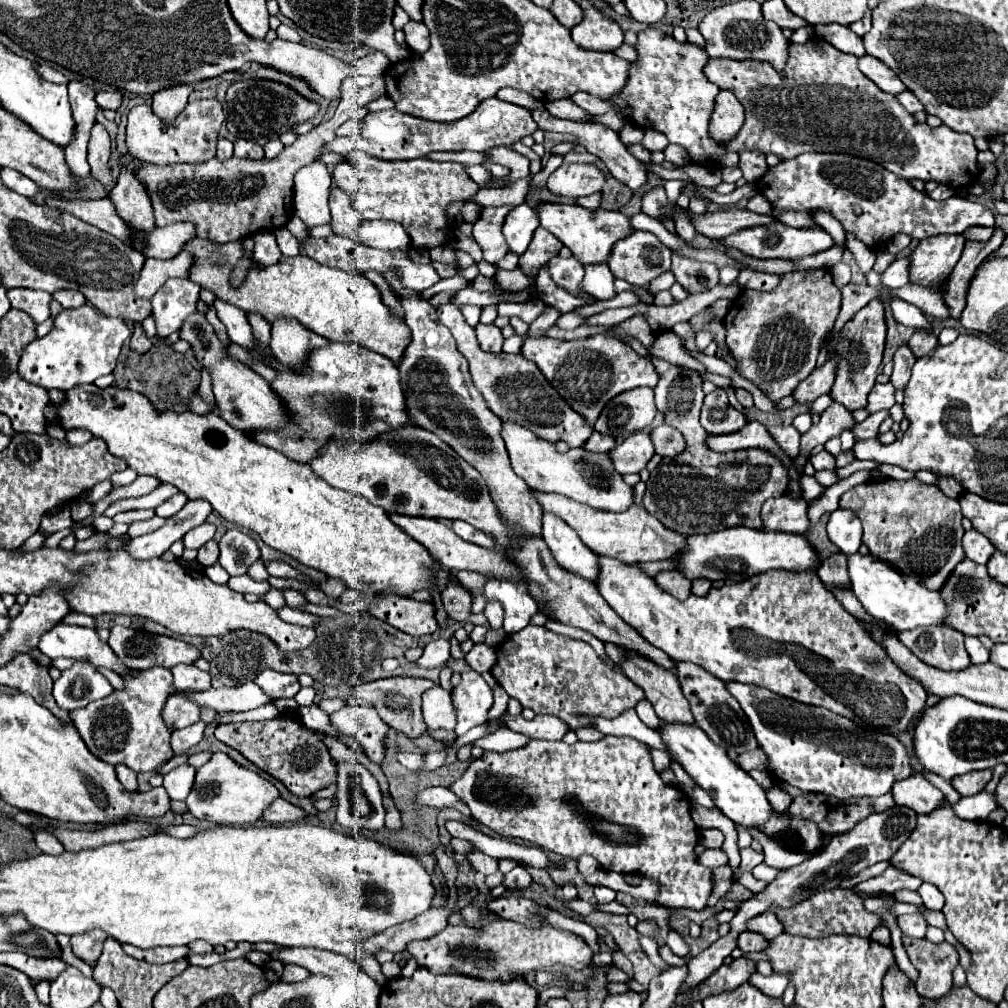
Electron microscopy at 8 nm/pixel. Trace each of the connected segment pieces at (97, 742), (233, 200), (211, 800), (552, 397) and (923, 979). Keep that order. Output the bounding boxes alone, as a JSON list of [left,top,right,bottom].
[[69,666,173,772],[119,76,385,242],[187,752,281,826],[437,304,593,448],[903,938,959,996]]

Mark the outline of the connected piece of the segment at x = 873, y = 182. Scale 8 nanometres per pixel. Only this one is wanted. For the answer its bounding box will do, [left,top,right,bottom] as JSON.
[757,154,995,248]

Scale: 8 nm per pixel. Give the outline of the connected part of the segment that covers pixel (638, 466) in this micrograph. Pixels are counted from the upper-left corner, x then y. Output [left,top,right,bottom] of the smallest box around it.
[609,430,655,474]

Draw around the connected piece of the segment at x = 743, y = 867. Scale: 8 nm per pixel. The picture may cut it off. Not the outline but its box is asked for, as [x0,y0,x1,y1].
[739,848,763,872]

